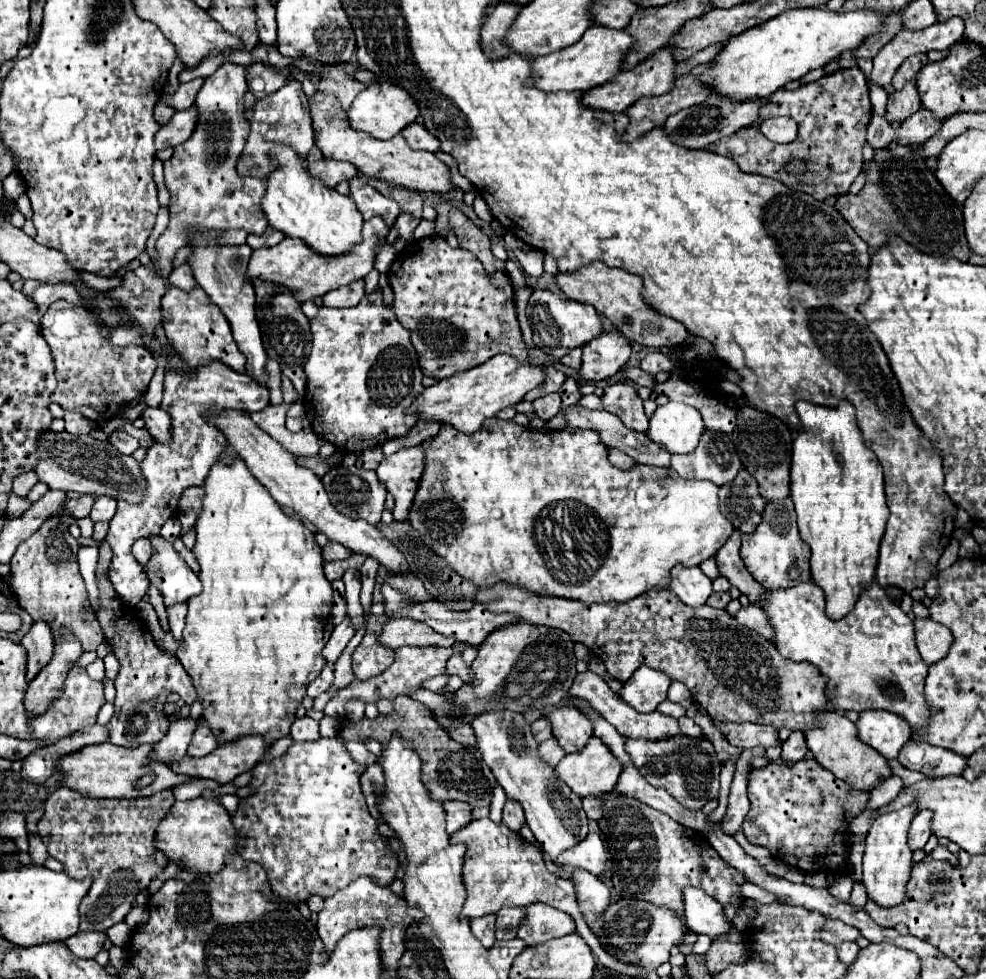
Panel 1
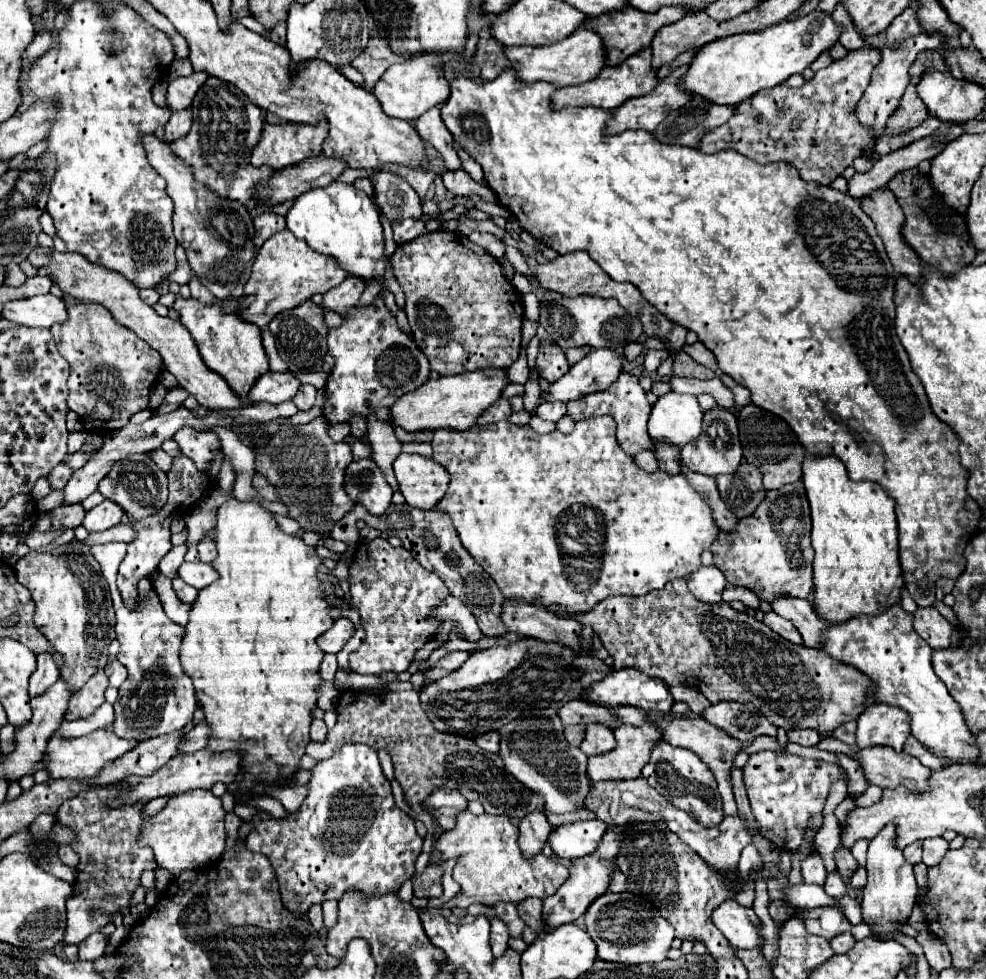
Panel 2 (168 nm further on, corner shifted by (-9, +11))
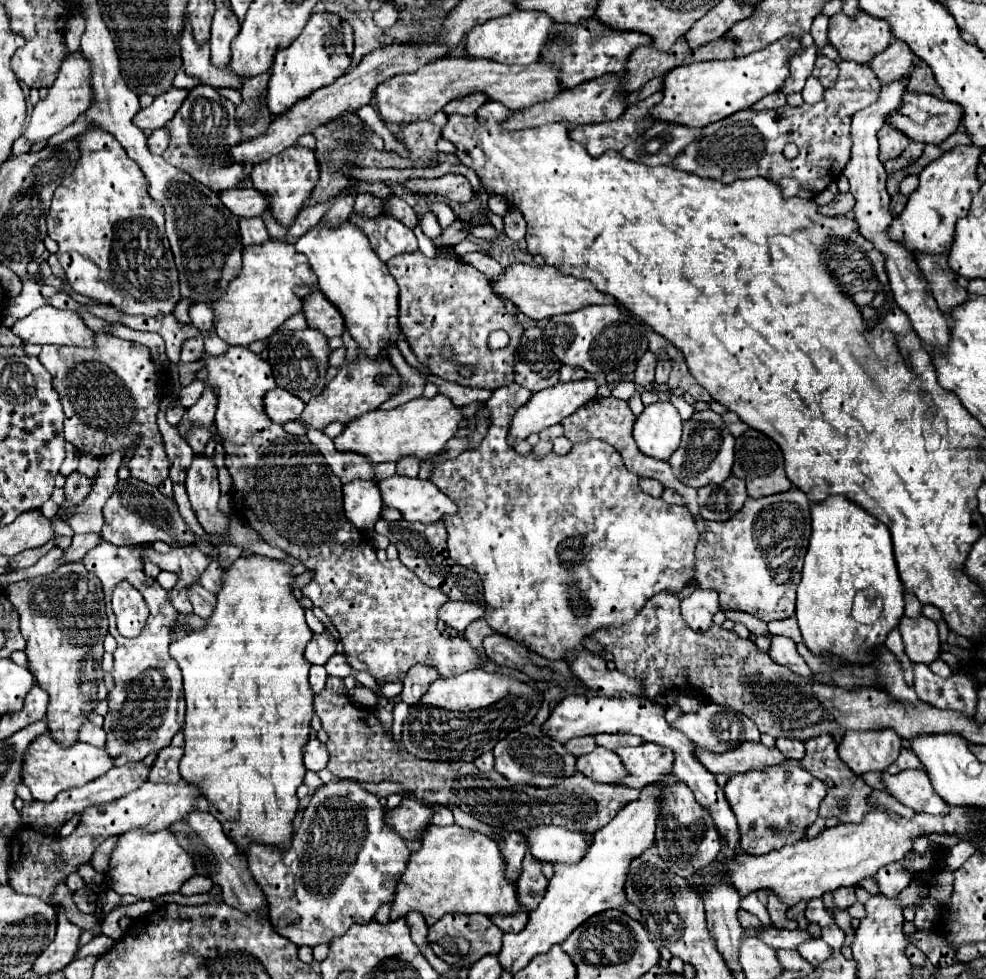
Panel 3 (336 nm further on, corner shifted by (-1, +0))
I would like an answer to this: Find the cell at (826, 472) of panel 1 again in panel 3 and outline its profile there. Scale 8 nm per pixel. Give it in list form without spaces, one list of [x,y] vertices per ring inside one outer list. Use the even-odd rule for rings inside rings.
[[[832,495],[820,503],[812,503],[810,515],[812,535],[796,599],[796,619],[802,639],[812,651],[830,651],[832,655],[840,655],[840,661],[866,663],[868,651],[884,643],[888,631],[904,615],[904,587],[896,571],[890,531],[880,519],[844,495]],[[866,589],[874,589],[884,603],[880,617],[870,625],[854,621],[850,613],[856,593]]]

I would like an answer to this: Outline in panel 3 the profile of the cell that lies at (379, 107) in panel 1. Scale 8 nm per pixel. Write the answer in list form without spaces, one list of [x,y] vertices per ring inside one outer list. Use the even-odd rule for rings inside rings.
[[[440,57],[414,73],[394,75],[380,83],[376,89],[376,107],[384,123],[388,125],[408,125],[414,121],[426,121],[438,113],[448,101],[468,95],[472,91],[484,91],[490,99],[504,103],[508,109],[520,111],[536,103],[552,101],[560,91],[560,69],[546,61],[536,61],[532,65],[504,65],[492,59],[470,59],[470,57]]]

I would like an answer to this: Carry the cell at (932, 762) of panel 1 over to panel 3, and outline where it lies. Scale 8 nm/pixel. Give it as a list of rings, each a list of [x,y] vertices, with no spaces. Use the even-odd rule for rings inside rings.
[[[902,749],[898,759],[888,767],[888,773],[900,773],[904,769],[922,769],[920,761],[916,759],[916,755],[912,755],[910,749]]]

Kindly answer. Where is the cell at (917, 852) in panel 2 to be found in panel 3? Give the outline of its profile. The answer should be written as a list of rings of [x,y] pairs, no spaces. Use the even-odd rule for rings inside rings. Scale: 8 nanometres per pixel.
[[[894,861],[876,873],[876,883],[880,887],[880,893],[884,893],[888,897],[896,897],[896,895],[900,895],[902,889],[908,887],[912,877],[914,875],[900,861]]]

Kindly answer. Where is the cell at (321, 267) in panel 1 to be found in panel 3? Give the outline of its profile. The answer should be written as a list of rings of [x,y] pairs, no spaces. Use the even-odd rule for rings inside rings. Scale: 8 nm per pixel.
[[[270,239],[262,245],[250,245],[242,251],[242,271],[230,283],[228,291],[212,303],[216,335],[228,345],[250,345],[252,341],[270,337],[286,319],[302,311],[304,299],[294,293],[294,287],[306,285],[318,289],[318,279],[310,269],[308,259],[296,253],[292,243]]]

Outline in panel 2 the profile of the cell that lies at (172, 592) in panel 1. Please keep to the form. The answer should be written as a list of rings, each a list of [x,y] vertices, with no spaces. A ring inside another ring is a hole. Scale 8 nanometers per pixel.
[[[184,562],[180,568],[178,568],[178,576],[194,586],[196,590],[202,590],[206,586],[210,586],[212,582],[216,582],[220,578],[220,574],[210,568],[210,564],[202,564],[202,562]]]

